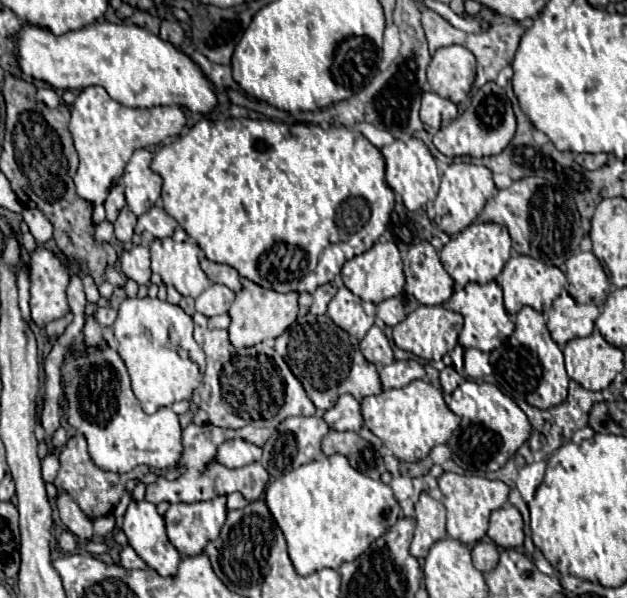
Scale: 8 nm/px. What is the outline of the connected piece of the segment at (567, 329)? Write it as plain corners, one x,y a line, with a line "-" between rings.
563,290
549,310
547,326
553,340
563,348
573,338
589,336
597,318
599,308
595,304
579,304

